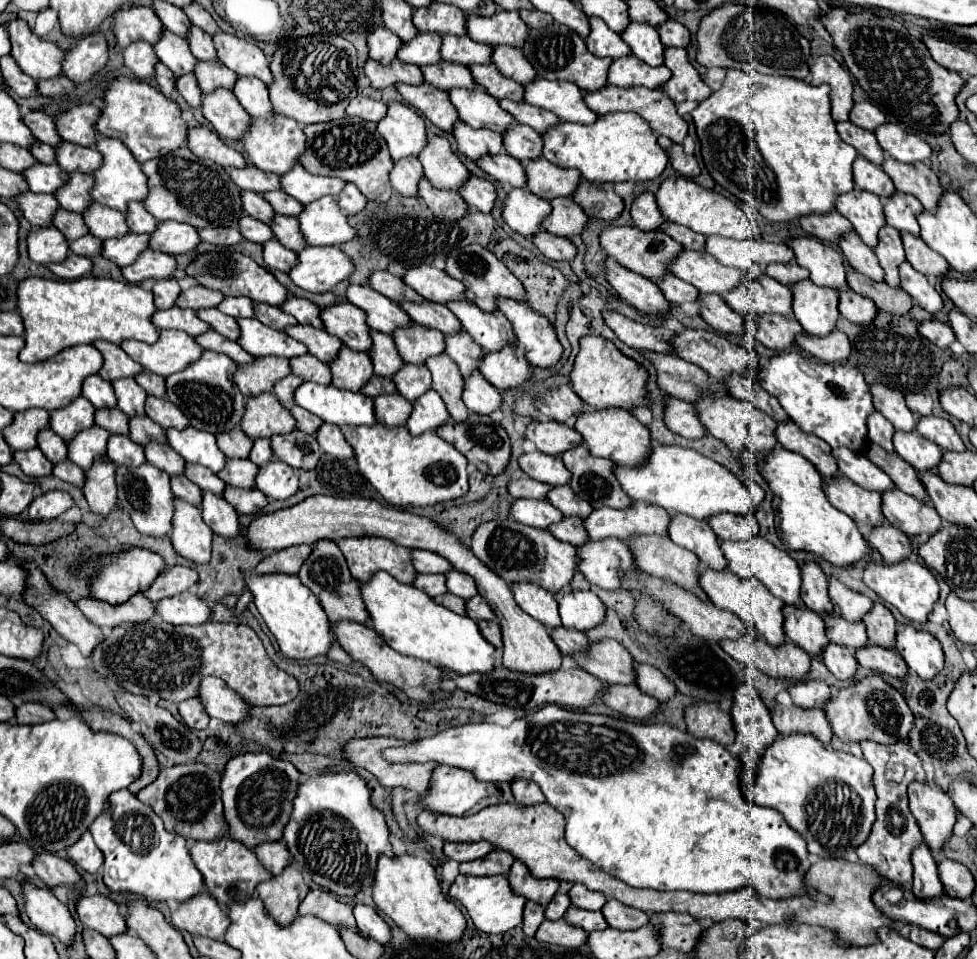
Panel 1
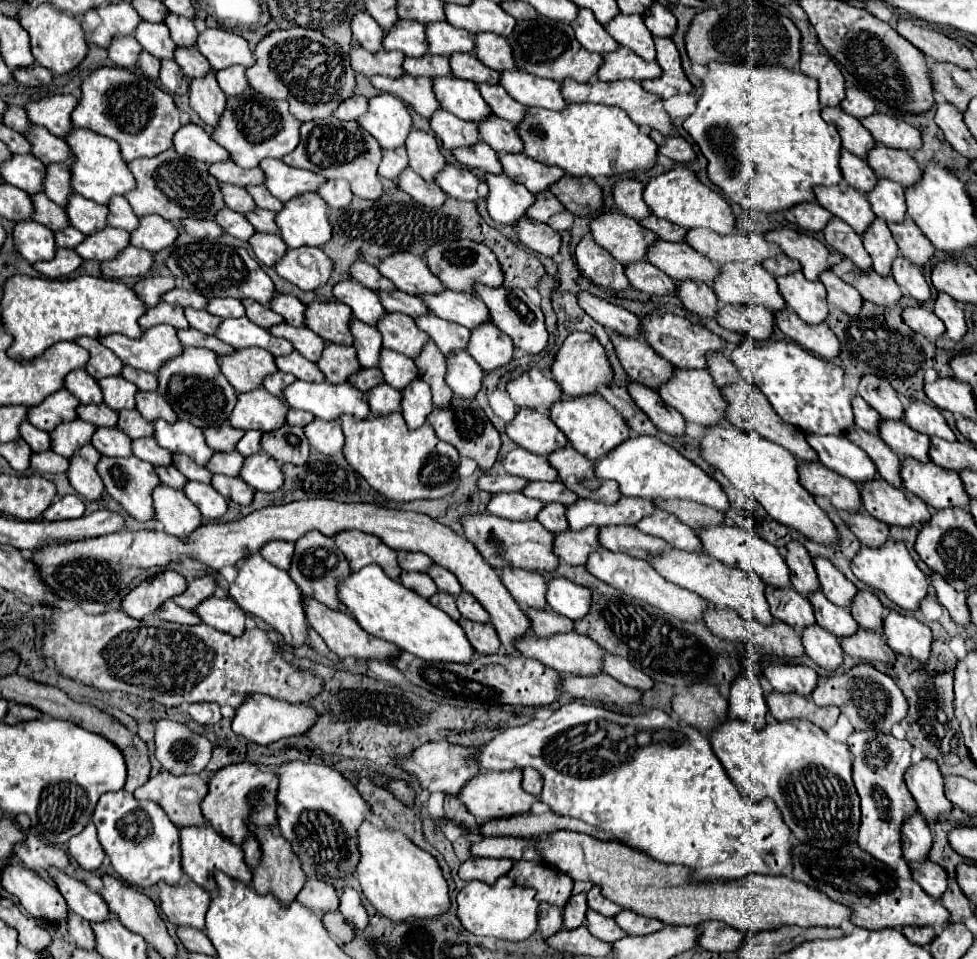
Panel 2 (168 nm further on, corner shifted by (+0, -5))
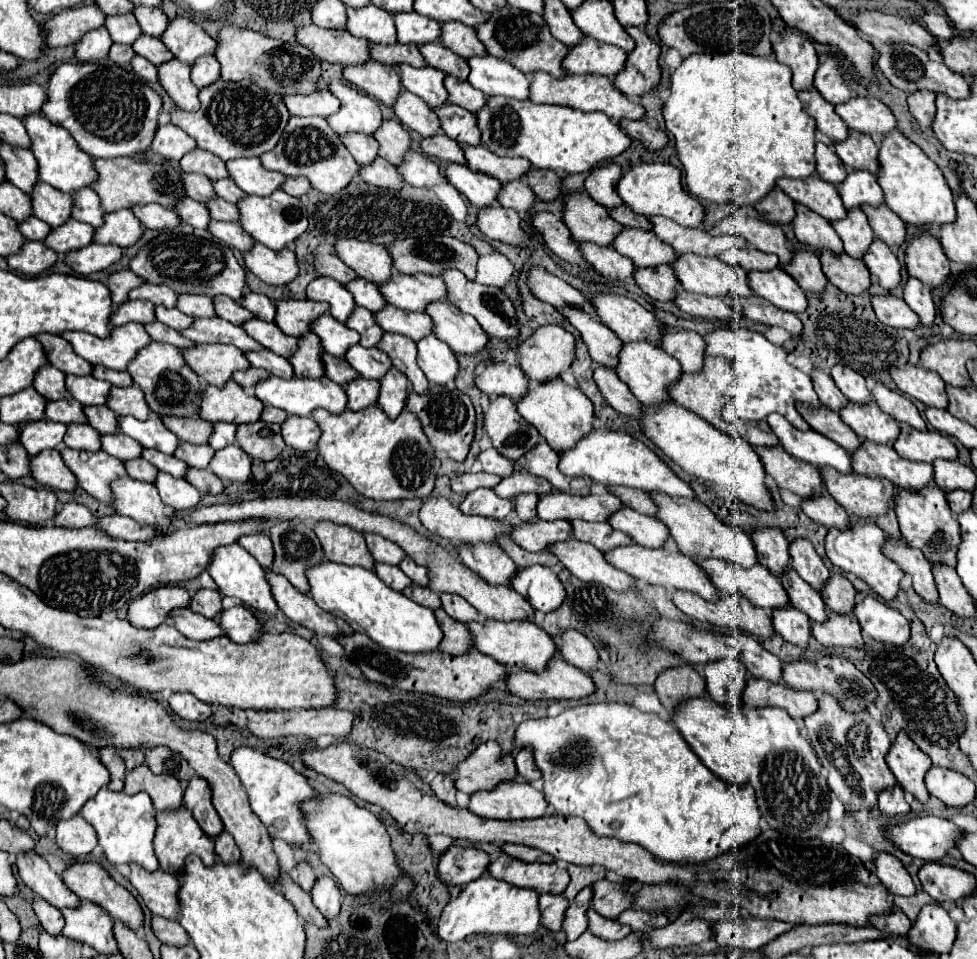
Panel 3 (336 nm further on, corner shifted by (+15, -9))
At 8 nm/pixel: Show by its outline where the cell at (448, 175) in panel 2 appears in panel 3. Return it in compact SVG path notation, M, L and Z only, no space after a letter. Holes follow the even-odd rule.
M406 152L402 164L398 166L398 172L404 182L410 186L434 186L446 182L446 178L440 174L436 162L422 156L420 152Z

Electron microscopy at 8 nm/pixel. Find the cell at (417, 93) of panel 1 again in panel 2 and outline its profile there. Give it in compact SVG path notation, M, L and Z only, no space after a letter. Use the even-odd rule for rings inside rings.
M405 74L397 80L391 80L385 76L373 76L371 84L381 92L389 92L401 98L405 104L413 106L413 110L427 120L431 120L431 116L439 108L439 102L435 100L435 92L433 92L433 82L429 78L415 78Z

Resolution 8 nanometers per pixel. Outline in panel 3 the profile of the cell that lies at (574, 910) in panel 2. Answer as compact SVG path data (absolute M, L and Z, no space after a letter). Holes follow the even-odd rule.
M592 886L584 888L572 902L572 906L566 910L566 920L564 920L564 932L568 936L568 940L576 940L578 936L584 934L586 930L586 910L590 908L590 900L592 900Z

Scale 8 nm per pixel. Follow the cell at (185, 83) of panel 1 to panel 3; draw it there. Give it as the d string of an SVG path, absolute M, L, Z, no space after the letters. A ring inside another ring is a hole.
M134 56L130 64L132 64L134 72L136 72L138 76L142 76L144 80L148 80L148 82L156 82L156 80L158 80L158 68L156 68L152 62L144 60L142 56Z

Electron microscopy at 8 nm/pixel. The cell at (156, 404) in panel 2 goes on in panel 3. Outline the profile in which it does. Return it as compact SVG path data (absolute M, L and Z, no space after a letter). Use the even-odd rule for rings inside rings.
M112 386L106 406L110 410L114 410L118 416L130 414L130 416L134 416L138 420L146 420L150 416L150 408L148 408L148 404L144 400L144 394L136 386L128 386L128 388Z

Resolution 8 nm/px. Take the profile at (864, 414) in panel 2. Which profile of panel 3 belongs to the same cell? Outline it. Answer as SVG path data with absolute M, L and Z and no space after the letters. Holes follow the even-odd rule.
M814 368L814 370L810 372L810 376L812 376L812 384L814 384L814 388L816 388L816 394L818 394L818 398L820 398L820 404L824 404L824 406L828 406L830 410L838 412L838 410L848 402L846 396L836 388L834 380L830 378L830 374L820 372L818 368Z

